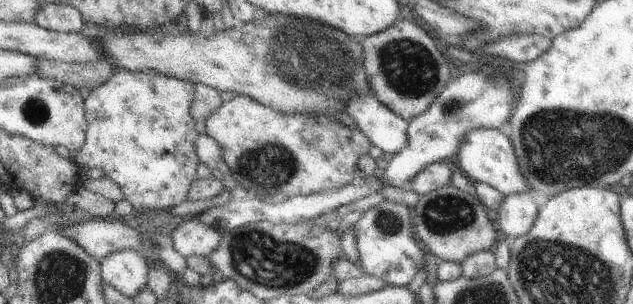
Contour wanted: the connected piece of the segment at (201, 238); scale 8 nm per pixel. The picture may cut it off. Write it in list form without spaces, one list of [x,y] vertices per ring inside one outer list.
[[[187,217],[170,234],[173,248],[178,255],[185,257],[202,256],[208,259],[218,249],[222,236],[211,227],[200,223],[197,218]]]

